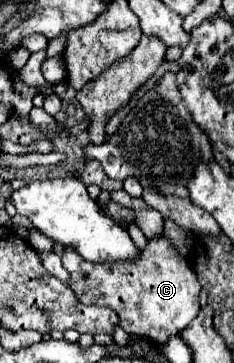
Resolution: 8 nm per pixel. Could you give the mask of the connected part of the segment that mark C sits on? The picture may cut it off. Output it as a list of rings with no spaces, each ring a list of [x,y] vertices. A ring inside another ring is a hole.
[[[165,236],[163,240],[149,240],[135,264],[115,264],[115,268],[83,264],[83,260],[79,260],[79,256],[75,256],[69,248],[61,260],[71,274],[71,288],[83,304],[113,308],[119,314],[121,328],[125,332],[139,338],[149,338],[159,346],[163,346],[171,336],[179,336],[201,310],[201,284],[195,270],[177,254]]]

